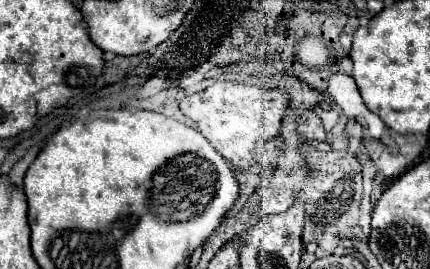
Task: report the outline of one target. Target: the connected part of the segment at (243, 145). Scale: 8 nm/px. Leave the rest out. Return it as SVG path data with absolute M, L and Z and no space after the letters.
M218 81L212 87L186 97L180 103L180 111L198 125L200 133L220 149L220 153L240 169L248 169L256 163L254 147L258 141L274 139L280 133L280 123L286 113L286 95L276 89L260 89L256 85L244 85L236 81Z

